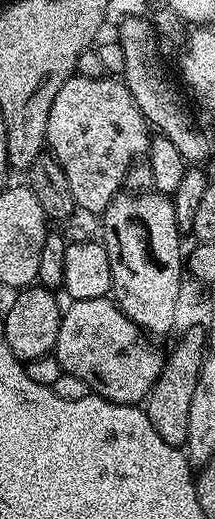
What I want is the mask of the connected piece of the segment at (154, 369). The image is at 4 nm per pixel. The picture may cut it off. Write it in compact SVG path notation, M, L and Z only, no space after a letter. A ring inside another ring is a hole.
M110 296L71 301L68 306L63 309L61 327L57 331L57 343L53 350L53 356L61 363L63 372L77 375L77 379L89 383L96 397L104 397L118 405L139 405L150 393L153 382L159 378L164 350L159 350L155 346L158 344L139 329L137 323L130 321Z

